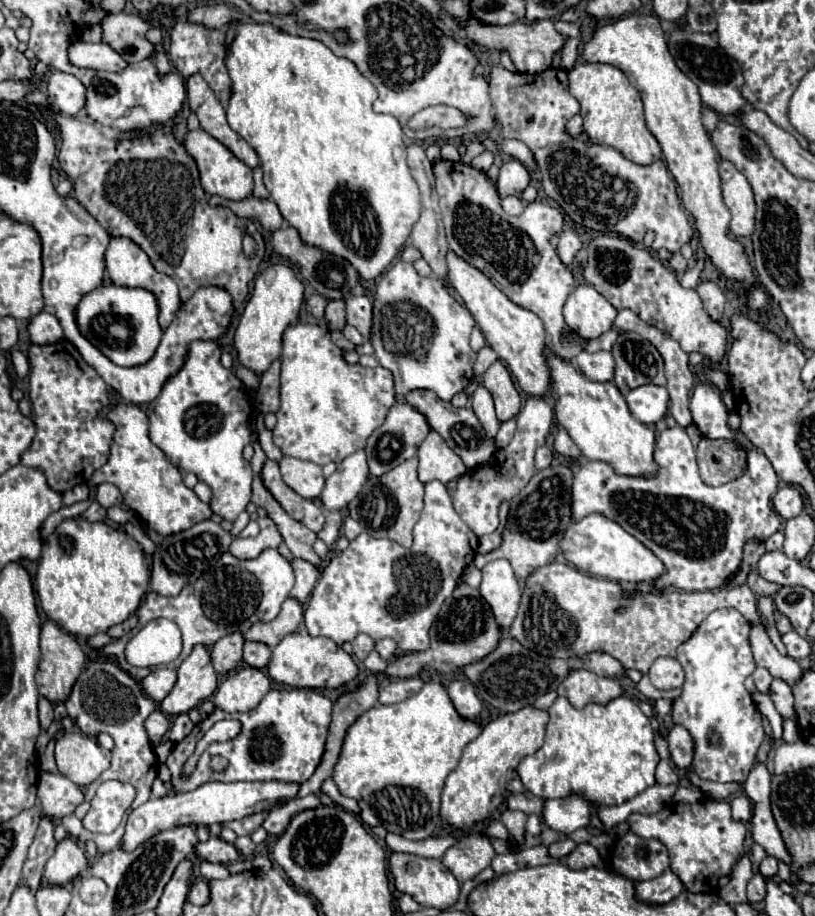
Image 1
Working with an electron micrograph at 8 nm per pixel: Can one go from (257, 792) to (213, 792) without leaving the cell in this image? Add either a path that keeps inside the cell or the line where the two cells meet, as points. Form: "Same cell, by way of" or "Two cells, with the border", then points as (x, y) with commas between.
Same cell, by way of (240, 800)

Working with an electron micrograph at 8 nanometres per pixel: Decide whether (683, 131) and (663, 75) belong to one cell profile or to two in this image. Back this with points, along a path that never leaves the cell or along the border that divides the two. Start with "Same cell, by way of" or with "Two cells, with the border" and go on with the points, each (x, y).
Same cell, by way of (678, 118)

